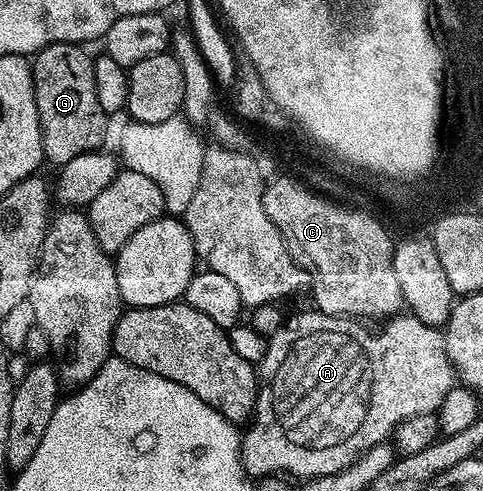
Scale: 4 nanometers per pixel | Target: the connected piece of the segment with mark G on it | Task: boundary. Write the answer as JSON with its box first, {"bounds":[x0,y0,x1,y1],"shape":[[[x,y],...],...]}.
{"bounds":[31,43,109,165],"shape":[[[51,43],[48,47],[42,47],[31,63],[39,128],[43,134],[43,153],[48,164],[62,165],[73,161],[73,157],[81,157],[81,153],[98,151],[104,146],[103,134],[107,131],[109,116],[101,109],[97,101],[97,85],[93,85],[95,59],[83,51],[86,50],[77,43]]]}

